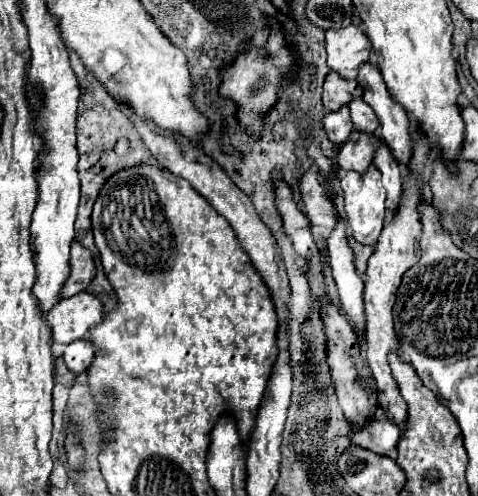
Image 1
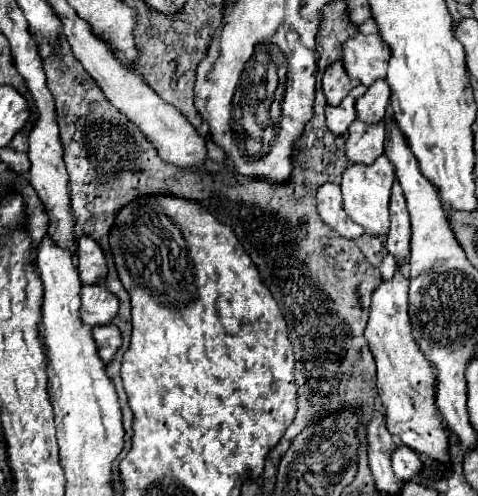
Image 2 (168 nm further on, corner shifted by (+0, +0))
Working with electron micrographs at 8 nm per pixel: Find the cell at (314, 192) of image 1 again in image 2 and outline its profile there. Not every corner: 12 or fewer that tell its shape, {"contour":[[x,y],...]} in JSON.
{"contour":[[339,185],[317,187],[317,213],[341,237],[365,233],[343,211]]}

